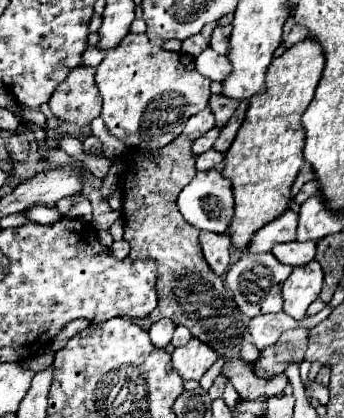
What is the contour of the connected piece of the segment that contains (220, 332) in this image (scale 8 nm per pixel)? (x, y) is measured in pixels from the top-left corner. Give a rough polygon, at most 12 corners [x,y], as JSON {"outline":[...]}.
{"outline":[[206,107],[118,175],[128,257],[156,261],[168,317],[224,355],[246,401],[284,391],[240,363],[242,313],[176,195],[196,175]]}

